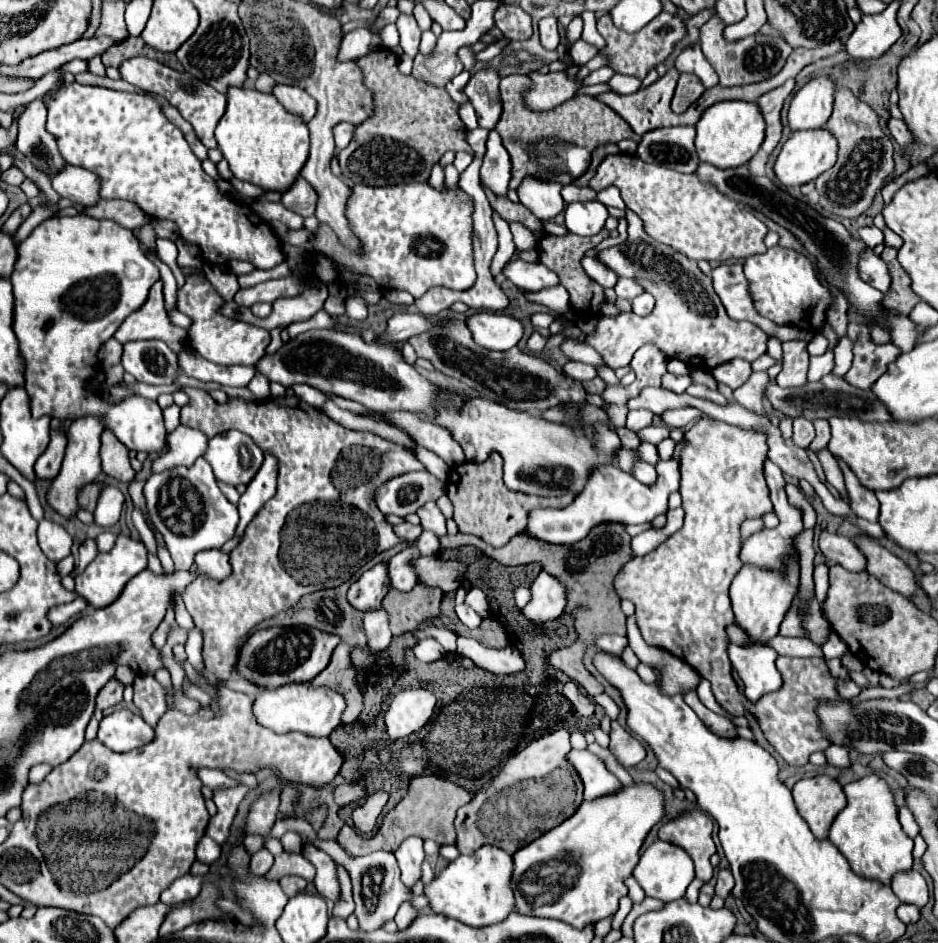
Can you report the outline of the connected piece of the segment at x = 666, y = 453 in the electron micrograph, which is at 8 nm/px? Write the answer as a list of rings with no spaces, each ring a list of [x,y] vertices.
[[[666,438],[658,444],[658,454],[660,454],[660,460],[670,460],[672,454],[674,454],[674,448],[676,448],[676,442],[672,438]]]

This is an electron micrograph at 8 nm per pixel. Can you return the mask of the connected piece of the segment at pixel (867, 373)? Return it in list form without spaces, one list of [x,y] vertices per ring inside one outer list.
[[[848,324],[848,338],[854,340],[854,360],[844,378],[856,388],[870,390],[900,350],[892,344],[878,346],[870,342],[870,328],[866,324]]]

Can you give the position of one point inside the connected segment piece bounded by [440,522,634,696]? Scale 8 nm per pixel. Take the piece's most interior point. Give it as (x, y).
(587, 568)

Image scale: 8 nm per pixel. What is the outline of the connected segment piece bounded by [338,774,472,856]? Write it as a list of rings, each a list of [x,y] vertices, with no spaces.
[[[434,774],[430,776],[416,776],[410,782],[410,790],[404,796],[404,800],[392,808],[388,812],[388,816],[384,816],[384,824],[382,828],[376,832],[376,836],[372,838],[362,838],[356,834],[354,828],[346,826],[340,830],[338,842],[340,846],[350,852],[352,856],[362,856],[364,852],[372,852],[372,850],[396,850],[408,836],[422,836],[422,838],[430,838],[434,842],[442,844],[452,844],[452,816],[456,816],[456,810],[460,806],[464,806],[466,802],[472,800],[472,794],[468,794],[464,788],[460,788],[458,784],[438,778]]]

